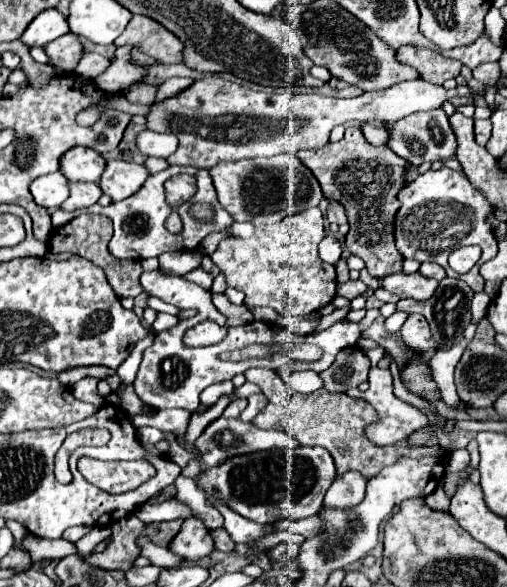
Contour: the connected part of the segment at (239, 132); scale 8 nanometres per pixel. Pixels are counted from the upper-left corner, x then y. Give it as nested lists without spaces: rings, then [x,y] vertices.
[[[203,76],[201,80],[195,80],[189,88],[179,92],[173,98],[167,98],[163,102],[151,104],[149,112],[145,114],[147,128],[153,132],[173,132],[179,138],[177,158],[169,158],[167,162],[171,166],[195,166],[195,168],[213,168],[219,162],[235,162],[243,158],[255,158],[255,156],[275,156],[275,154],[295,154],[303,148],[323,148],[329,142],[329,132],[345,122],[397,122],[413,112],[427,112],[441,108],[441,104],[453,96],[475,96],[475,92],[469,86],[457,86],[453,90],[445,90],[443,86],[435,86],[425,80],[415,82],[401,82],[395,84],[379,94],[361,94],[357,98],[331,98],[321,94],[265,94],[255,92],[251,88],[239,86],[235,82],[229,82],[221,76]]]

